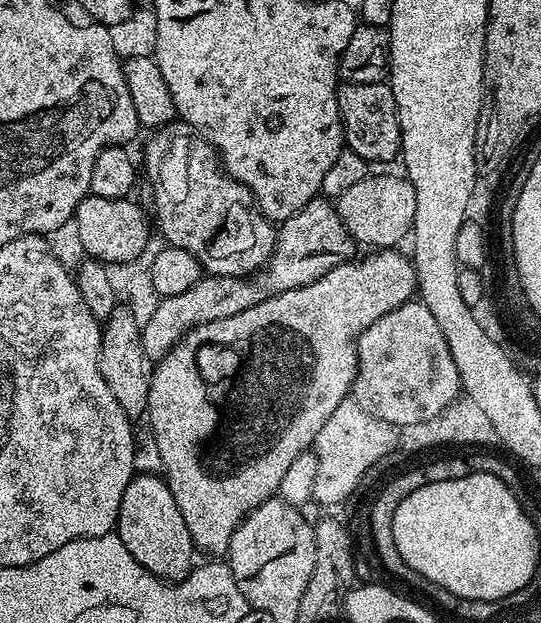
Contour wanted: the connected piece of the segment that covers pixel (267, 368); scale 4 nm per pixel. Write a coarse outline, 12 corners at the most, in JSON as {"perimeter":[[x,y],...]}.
{"perimeter":[[378,249],[197,325],[147,429],[194,550],[280,490],[414,300]]}

